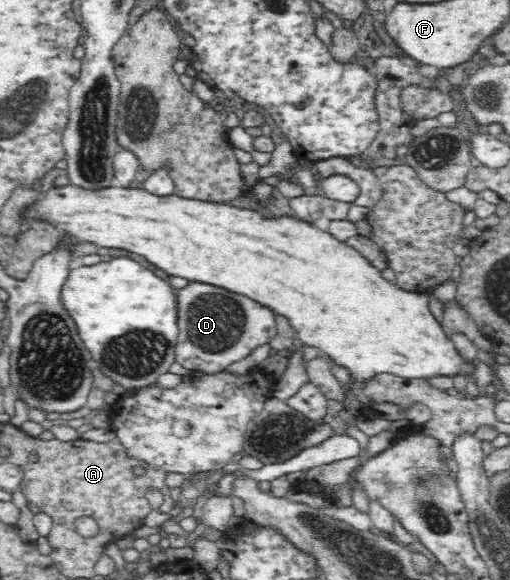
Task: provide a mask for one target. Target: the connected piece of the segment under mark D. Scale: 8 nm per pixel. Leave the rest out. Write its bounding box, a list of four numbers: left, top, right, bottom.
[177,283,276,374]

